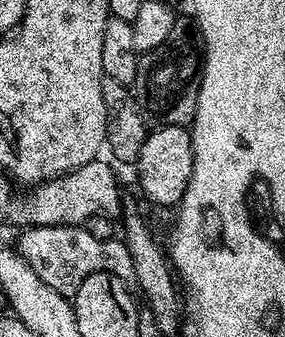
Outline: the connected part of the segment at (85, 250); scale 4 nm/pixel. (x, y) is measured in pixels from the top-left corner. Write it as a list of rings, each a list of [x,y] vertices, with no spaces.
[[[33,225],[26,228],[20,235],[22,236],[19,243],[17,242],[17,249],[22,258],[51,289],[55,289],[62,296],[74,298],[82,281],[97,272],[113,273],[115,277],[120,277],[121,281],[125,281],[127,287],[134,288],[136,286],[136,269],[133,268],[133,259],[129,254],[127,244],[120,238],[97,238],[89,233],[86,226],[83,225],[39,227]]]

